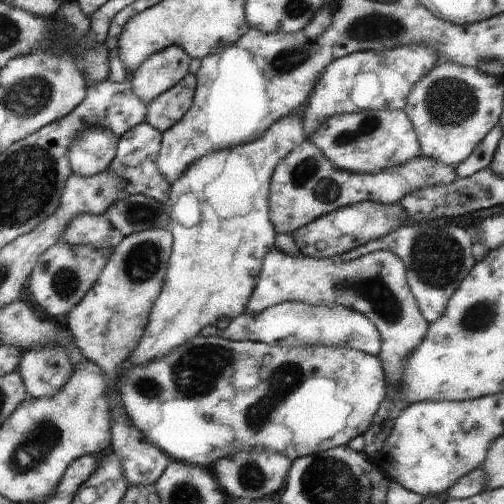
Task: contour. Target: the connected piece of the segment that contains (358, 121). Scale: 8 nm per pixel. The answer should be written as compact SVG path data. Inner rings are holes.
M395 109L364 110L351 114L336 114L328 118L308 139L334 164L335 168L358 173L380 173L393 165L405 164L421 154L416 132L408 116Z

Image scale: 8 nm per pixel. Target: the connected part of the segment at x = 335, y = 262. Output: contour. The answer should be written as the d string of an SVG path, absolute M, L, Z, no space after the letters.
M274 247L265 255L256 280L247 305L248 313L262 313L266 308L282 302L297 301L309 306L341 305L366 316L381 337L378 358L388 382L388 395L394 393L403 399L399 388L403 361L420 345L428 333L429 324L409 290L405 267L395 255L387 251L375 251L354 261L342 261L338 257L318 259L302 254L291 256Z

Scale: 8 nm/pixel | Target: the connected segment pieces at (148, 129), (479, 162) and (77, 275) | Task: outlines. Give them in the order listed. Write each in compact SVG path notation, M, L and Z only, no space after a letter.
M146 121L139 127L132 128L132 131L129 131L127 135L119 138L118 154L112 160L111 167L108 169L124 182L123 190L125 194L143 195L170 206L172 203L168 198L170 184L161 178L156 167L161 136L162 134L150 124L147 124Z
M498 122L495 128L492 128L492 131L488 132L488 135L484 136L482 142L474 148L474 151L468 156L468 159L464 160L458 166L458 178L467 178L473 176L480 170L488 169L494 159L502 136L503 127Z
M60 240L39 257L31 273L30 292L34 304L54 318L68 315L96 284L110 255L111 248L75 246Z

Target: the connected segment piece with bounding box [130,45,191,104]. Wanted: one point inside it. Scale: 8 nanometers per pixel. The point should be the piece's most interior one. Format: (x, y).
(163, 70)

